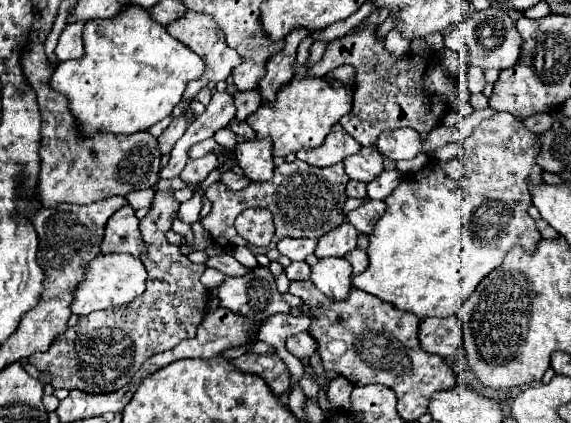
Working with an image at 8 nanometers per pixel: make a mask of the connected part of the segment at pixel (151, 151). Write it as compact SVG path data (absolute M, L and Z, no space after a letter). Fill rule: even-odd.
M30 44L22 52L22 70L38 94L38 106L42 110L42 170L40 170L40 202L44 208L56 206L58 202L72 202L72 204L90 204L104 200L108 196L126 196L132 190L144 190L144 188L154 188L158 182L160 174L160 160L162 154L158 150L158 138L152 136L148 130L136 132L136 134L110 134L110 132L96 132L92 136L84 136L74 114L70 112L70 102L66 94L54 90L50 86L50 78L54 74L54 66L48 62L44 54L42 44Z

